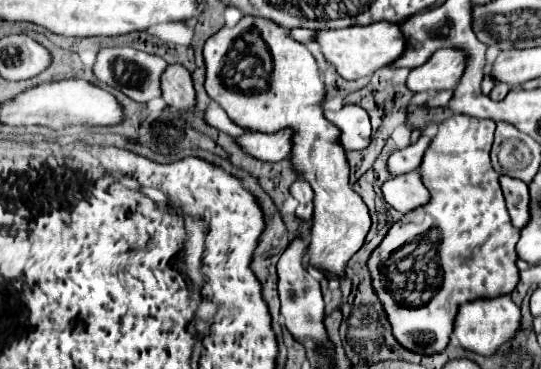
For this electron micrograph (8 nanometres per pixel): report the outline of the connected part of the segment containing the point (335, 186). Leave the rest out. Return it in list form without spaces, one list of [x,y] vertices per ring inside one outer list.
[[[242,17],[238,25],[222,27],[216,35],[212,35],[206,41],[204,63],[206,63],[204,89],[208,97],[214,99],[238,127],[244,127],[250,133],[278,133],[282,129],[292,129],[292,139],[290,139],[292,169],[300,175],[300,179],[306,179],[314,191],[312,239],[308,247],[310,265],[336,275],[344,275],[344,267],[348,259],[364,243],[364,237],[370,229],[370,215],[362,197],[356,191],[352,191],[348,183],[350,167],[346,161],[346,151],[340,147],[340,129],[328,123],[328,119],[324,119],[324,111],[320,103],[324,101],[326,89],[320,77],[316,59],[306,49],[306,45],[294,41],[288,35],[288,29],[268,19]]]

